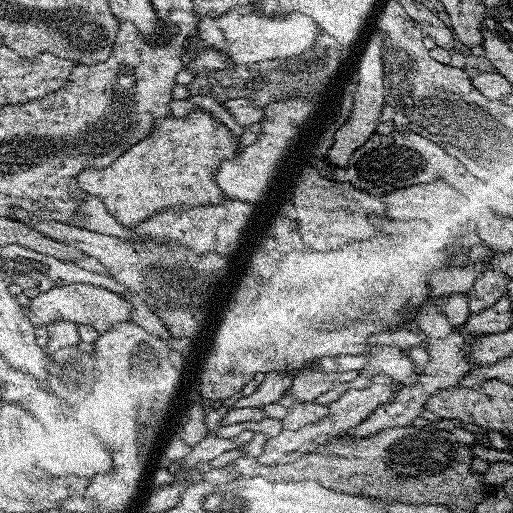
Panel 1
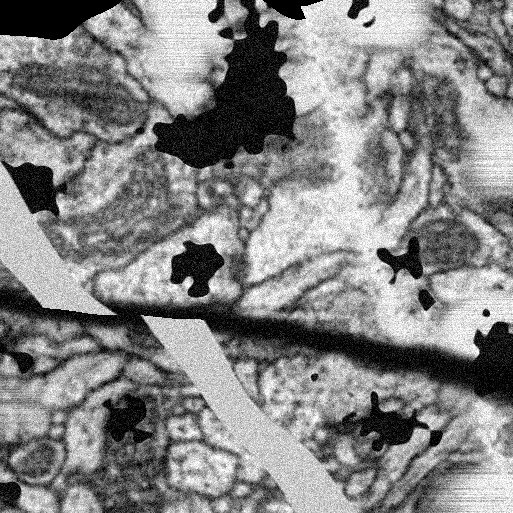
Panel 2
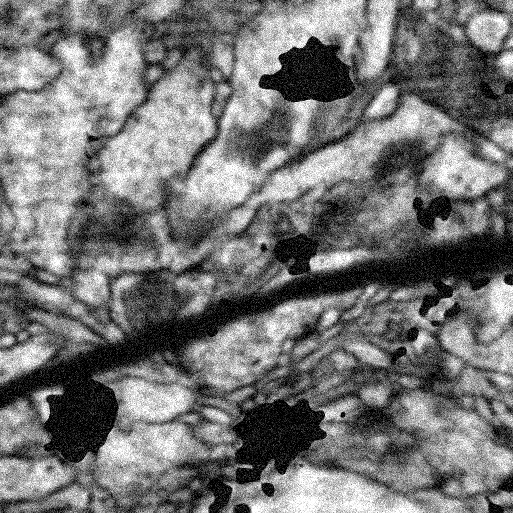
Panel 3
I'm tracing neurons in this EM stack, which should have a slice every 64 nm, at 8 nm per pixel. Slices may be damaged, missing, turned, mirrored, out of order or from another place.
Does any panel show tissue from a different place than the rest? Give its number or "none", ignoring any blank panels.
none

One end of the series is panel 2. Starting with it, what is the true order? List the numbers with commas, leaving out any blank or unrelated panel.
2, 1, 3

